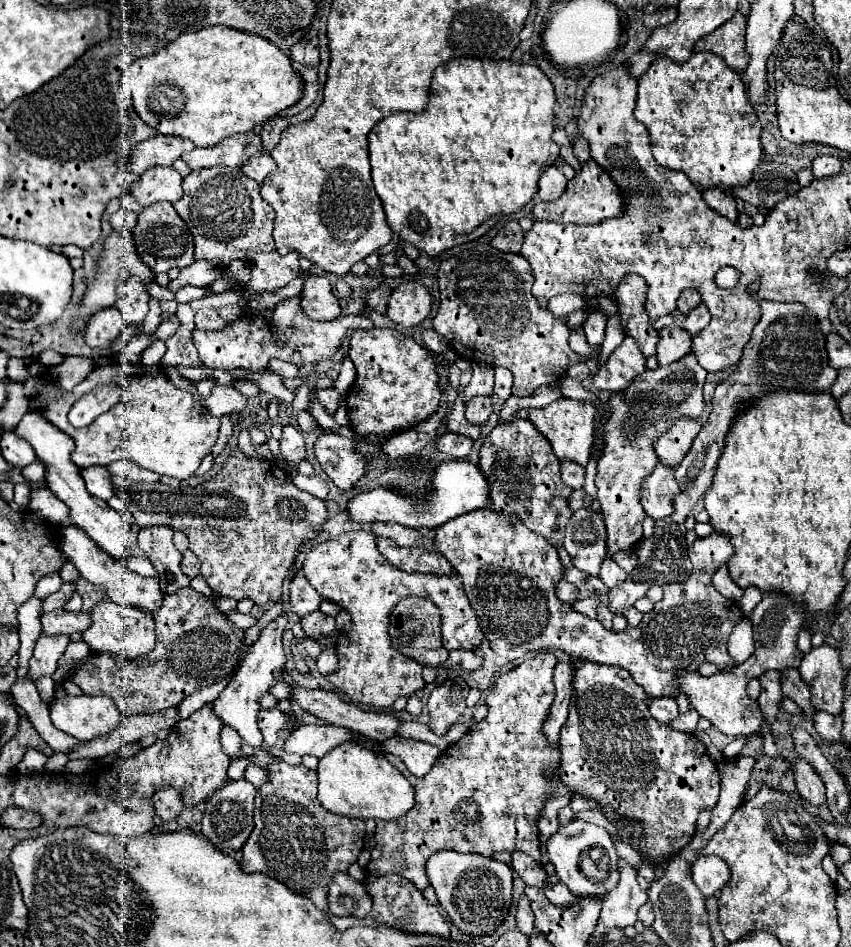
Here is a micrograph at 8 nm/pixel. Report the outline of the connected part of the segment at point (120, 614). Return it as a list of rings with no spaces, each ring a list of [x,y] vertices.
[[[101,600],[91,610],[91,626],[83,632],[83,640],[91,646],[93,652],[115,652],[121,658],[137,658],[153,650],[155,644],[155,626],[153,614],[141,612],[139,608],[115,604],[115,600]]]

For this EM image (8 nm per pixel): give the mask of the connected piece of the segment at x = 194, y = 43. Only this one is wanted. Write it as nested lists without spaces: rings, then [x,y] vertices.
[[[211,26],[199,32],[181,34],[161,52],[133,62],[125,76],[125,84],[133,92],[133,108],[143,122],[161,134],[189,138],[195,146],[209,148],[229,136],[251,132],[257,124],[263,124],[301,100],[301,76],[297,76],[293,60],[271,44],[271,40],[229,26]]]

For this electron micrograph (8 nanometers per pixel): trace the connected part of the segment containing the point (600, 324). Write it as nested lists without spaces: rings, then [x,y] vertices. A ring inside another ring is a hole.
[[[595,312],[585,320],[583,330],[585,330],[585,338],[587,338],[589,346],[597,348],[597,346],[603,344],[603,340],[605,340],[605,324],[607,324],[607,318],[601,312]]]

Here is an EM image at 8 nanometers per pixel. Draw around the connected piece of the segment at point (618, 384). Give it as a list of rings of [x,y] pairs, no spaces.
[[[625,334],[623,342],[609,356],[607,364],[593,376],[593,386],[599,390],[619,392],[625,390],[635,376],[647,370],[647,358],[639,352],[633,336]]]

